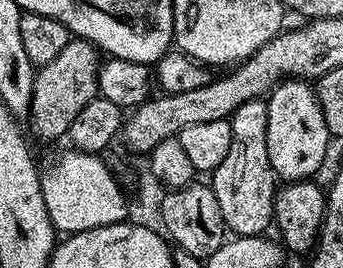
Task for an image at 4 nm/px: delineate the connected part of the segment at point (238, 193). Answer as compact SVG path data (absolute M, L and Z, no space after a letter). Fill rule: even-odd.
M266 99L244 101L229 118L232 125L232 145L224 161L212 172L212 186L220 204L227 232L235 236L265 236L274 223L276 176L268 161L268 109Z

